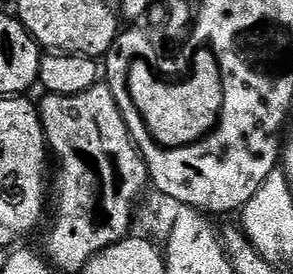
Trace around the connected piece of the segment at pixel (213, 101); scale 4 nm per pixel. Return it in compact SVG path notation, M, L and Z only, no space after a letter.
M155 42L150 45L148 55L136 55L130 59L124 75L126 83L126 95L132 107L136 107L136 115L142 117L146 130L154 133L154 138L150 139L152 145L166 145L168 149L192 149L208 141L212 131L216 129L218 123L214 123L214 115L220 103L220 85L218 85L218 65L212 61L212 49L208 43L190 43L187 48L188 56L184 59L184 68L177 73L176 79L168 71L160 71L161 48Z

